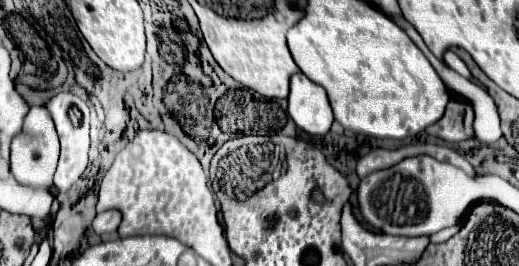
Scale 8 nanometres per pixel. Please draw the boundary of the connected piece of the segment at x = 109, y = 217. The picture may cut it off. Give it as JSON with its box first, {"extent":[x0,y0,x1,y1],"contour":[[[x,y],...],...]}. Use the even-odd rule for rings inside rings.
{"extent":[94,210,122,234],"contour":[[[106,210],[102,214],[98,214],[94,218],[94,230],[96,234],[104,234],[104,232],[114,232],[118,226],[120,226],[120,220],[122,220],[122,214],[118,210]]]}

